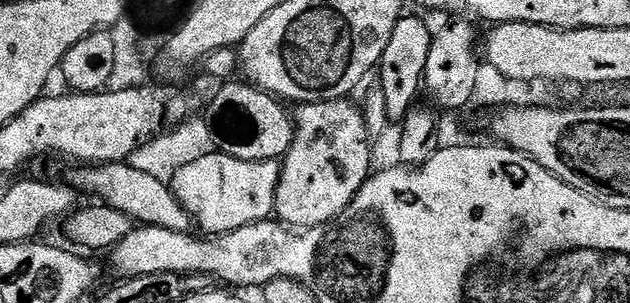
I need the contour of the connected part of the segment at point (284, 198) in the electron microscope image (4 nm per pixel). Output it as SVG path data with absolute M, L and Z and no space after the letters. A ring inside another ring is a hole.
M349 100L344 101L329 101L327 103L315 103L300 105L293 114L294 134L292 140L291 150L288 156L285 157L281 164L281 185L277 188L277 206L275 209L276 219L285 225L294 228L309 228L319 227L321 225L328 225L337 219L346 207L355 199L362 188L365 187L367 181L370 179L371 171L369 172L369 145L370 141L366 137L366 131L363 127L363 114L360 107L353 106Z

